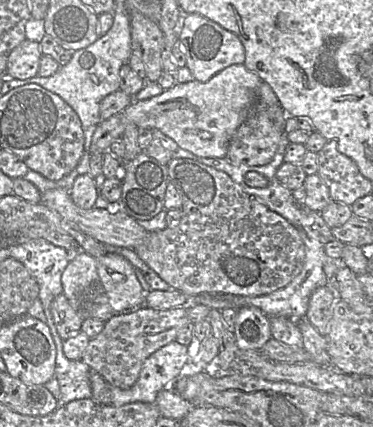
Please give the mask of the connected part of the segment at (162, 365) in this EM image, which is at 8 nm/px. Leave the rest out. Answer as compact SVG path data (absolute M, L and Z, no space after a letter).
M174 340L158 349L145 360L139 378L131 388L124 390L115 386L110 387L111 405L120 407L133 402L154 403L160 391L170 389L176 379L192 369L197 369L192 361L193 347L193 344L187 347Z

